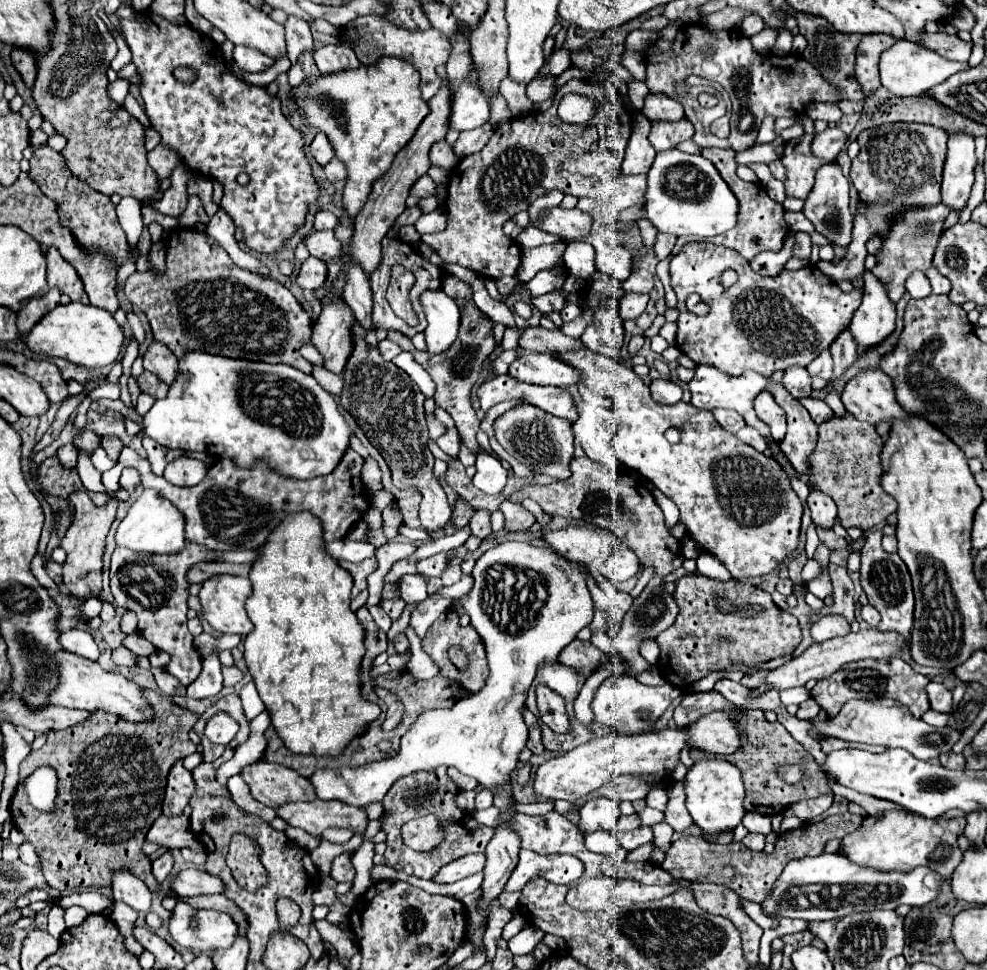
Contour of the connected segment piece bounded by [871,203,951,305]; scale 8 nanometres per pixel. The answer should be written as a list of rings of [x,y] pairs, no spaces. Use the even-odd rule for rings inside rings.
[[[941,203],[935,207],[925,207],[925,209],[909,209],[897,217],[895,225],[883,237],[883,251],[877,255],[879,265],[871,273],[875,273],[875,277],[879,277],[879,281],[885,283],[887,295],[891,297],[893,305],[897,305],[901,295],[905,293],[905,279],[917,269],[929,277],[933,293],[949,293],[951,291],[951,283],[947,281],[947,277],[943,277],[931,263],[933,251],[935,251],[937,241],[943,233],[943,221],[947,215],[949,215],[949,207],[945,207]]]

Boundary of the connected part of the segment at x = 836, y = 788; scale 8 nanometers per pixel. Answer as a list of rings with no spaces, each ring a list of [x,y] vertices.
[[[829,781],[829,785],[831,785],[831,789],[833,789],[833,793],[835,793],[835,795],[841,795],[841,797],[845,797],[845,799],[849,799],[849,801],[859,803],[859,805],[867,811],[867,815],[875,815],[875,813],[879,813],[879,811],[885,811],[885,809],[895,809],[895,807],[899,809],[899,805],[895,805],[895,803],[891,803],[891,801],[883,801],[883,799],[877,799],[877,797],[869,797],[869,795],[853,793],[851,789],[841,787],[839,783]]]

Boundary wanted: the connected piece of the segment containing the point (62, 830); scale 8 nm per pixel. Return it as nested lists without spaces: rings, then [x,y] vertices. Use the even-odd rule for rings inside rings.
[[[145,689],[145,697],[155,709],[155,719],[151,723],[127,723],[111,713],[93,711],[85,723],[63,731],[47,731],[45,745],[35,753],[29,753],[21,763],[21,787],[11,799],[11,819],[15,827],[25,835],[25,839],[37,847],[47,885],[57,891],[65,891],[67,887],[109,887],[111,873],[121,867],[127,867],[127,871],[135,873],[135,877],[139,877],[151,893],[161,891],[161,883],[153,877],[151,861],[141,853],[141,847],[145,843],[149,827],[161,815],[161,801],[171,767],[179,759],[185,759],[197,751],[189,739],[189,731],[195,727],[199,715],[149,689]],[[43,765],[53,767],[57,773],[57,799],[51,813],[39,813],[39,809],[29,805],[27,791],[23,789],[23,781]]]

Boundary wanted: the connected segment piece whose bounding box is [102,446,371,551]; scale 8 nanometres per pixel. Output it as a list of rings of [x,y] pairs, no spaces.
[[[125,446],[116,465],[102,474],[102,483],[111,491],[120,488],[120,472],[126,465],[133,465],[143,479],[145,487],[159,491],[163,497],[173,501],[185,515],[185,537],[193,543],[205,545],[213,551],[243,551],[259,549],[265,545],[269,533],[273,533],[283,521],[285,513],[309,511],[323,525],[323,539],[335,541],[343,539],[363,517],[371,505],[371,495],[367,499],[367,489],[361,481],[363,457],[353,449],[345,453],[337,469],[325,477],[315,477],[307,481],[295,481],[279,477],[275,471],[259,463],[253,469],[237,469],[233,461],[219,459],[205,475],[205,479],[195,487],[175,487],[163,477],[151,471],[147,459],[139,457],[133,449]]]

